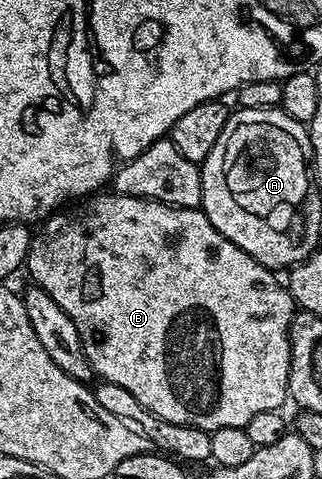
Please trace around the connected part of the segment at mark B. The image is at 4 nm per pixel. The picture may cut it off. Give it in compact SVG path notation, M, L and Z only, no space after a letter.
M99 192L51 214L38 228L30 239L25 269L30 270L34 277L31 279L36 285L44 288L44 292L48 292L48 296L52 296L52 300L56 300L56 304L60 304L60 308L72 316L72 324L76 324L76 332L80 332L90 366L101 381L120 384L124 392L132 392L132 396L136 396L136 400L140 400L140 404L160 420L211 432L233 426L245 427L248 420L260 412L283 409L282 405L288 402L290 393L290 325L296 313L294 298L289 289L283 283L281 286L274 279L277 277L262 266L259 259L253 258L223 236L201 208L189 210L153 202L151 198Z

